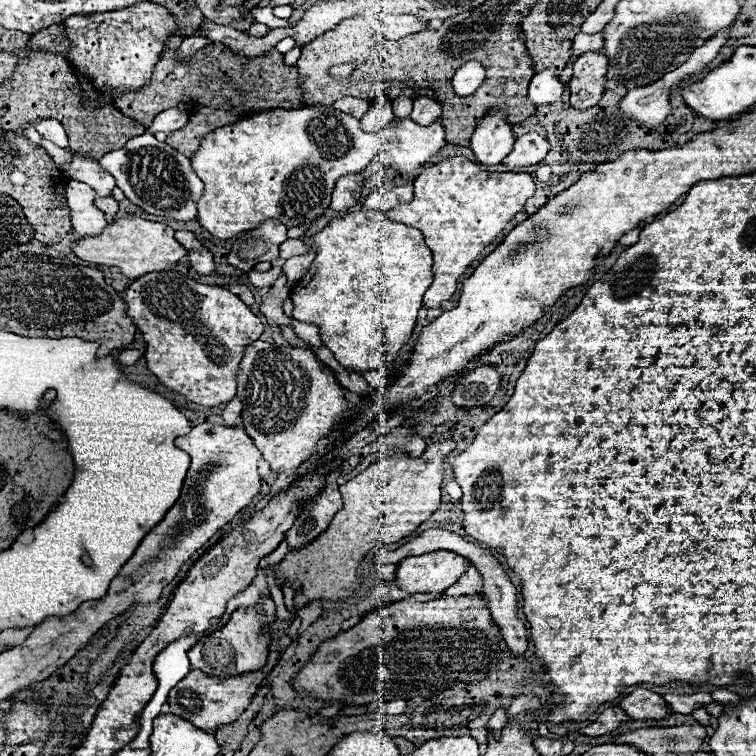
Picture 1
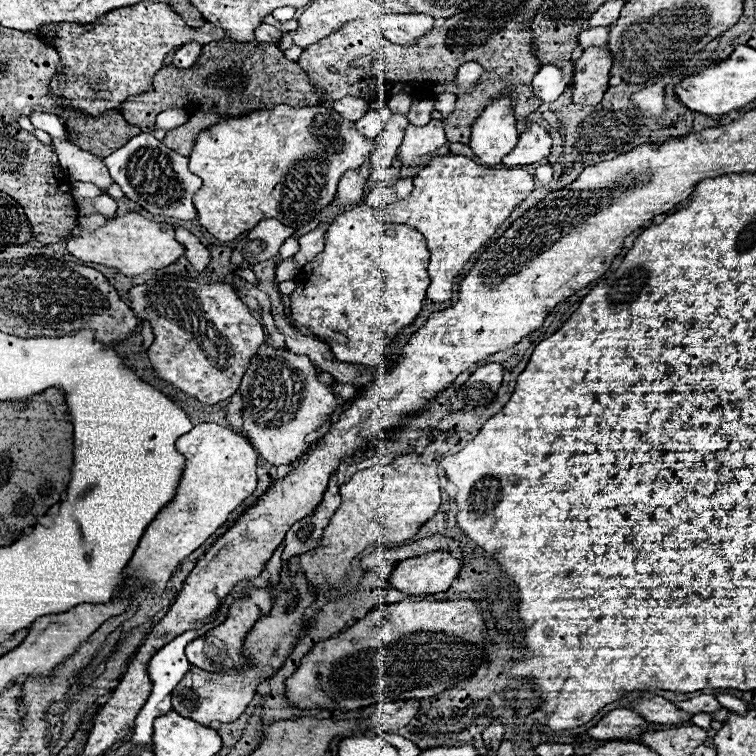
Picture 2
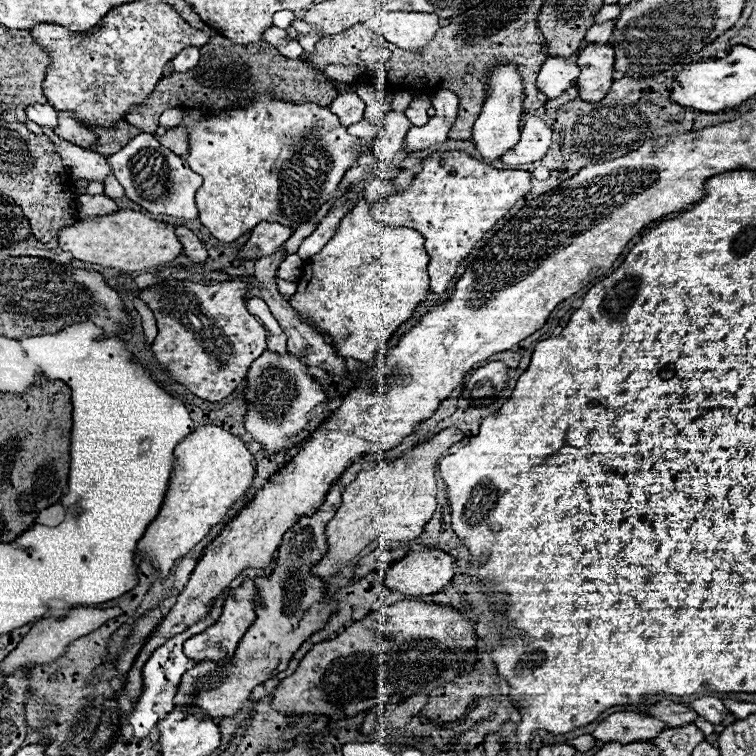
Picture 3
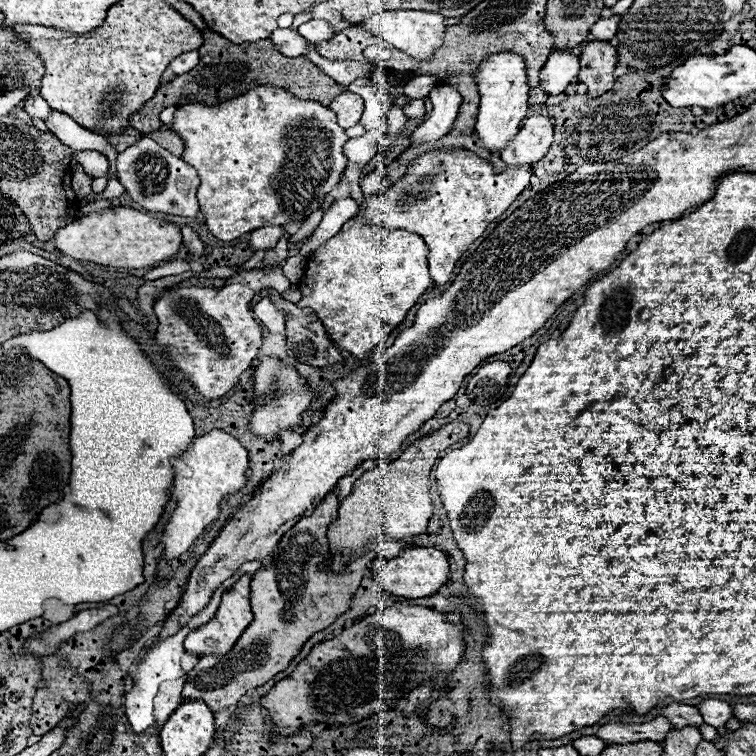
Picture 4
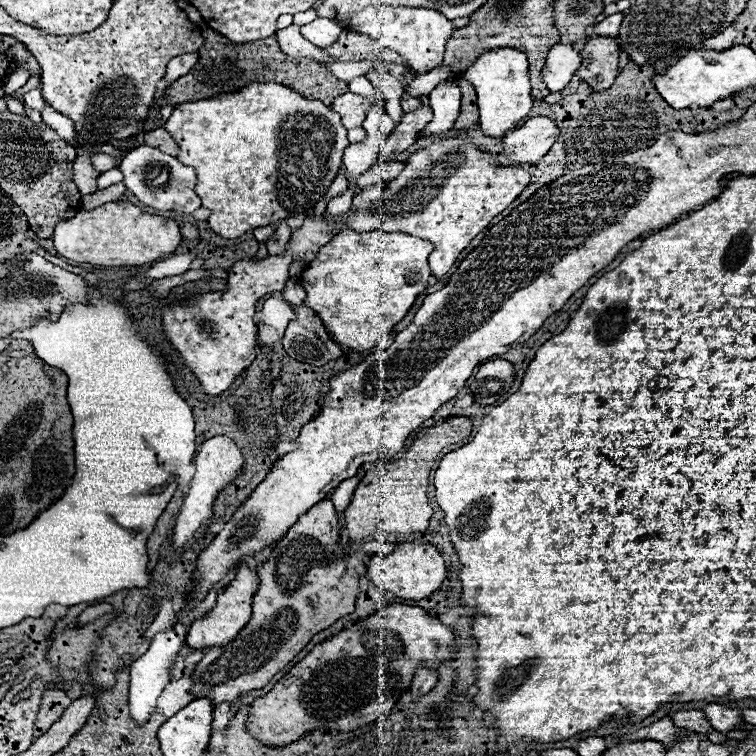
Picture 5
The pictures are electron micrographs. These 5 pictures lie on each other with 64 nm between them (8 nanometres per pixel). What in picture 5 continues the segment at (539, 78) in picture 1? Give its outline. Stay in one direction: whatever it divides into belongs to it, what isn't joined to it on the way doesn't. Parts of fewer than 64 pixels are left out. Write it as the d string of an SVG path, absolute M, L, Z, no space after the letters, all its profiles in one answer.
M558 42L550 48L546 64L542 68L542 78L550 92L560 92L568 86L574 72L580 66L580 52L570 42Z

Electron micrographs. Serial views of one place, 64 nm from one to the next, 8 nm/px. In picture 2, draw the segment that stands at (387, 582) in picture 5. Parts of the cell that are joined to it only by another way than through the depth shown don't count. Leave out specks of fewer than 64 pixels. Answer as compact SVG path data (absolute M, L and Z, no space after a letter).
M428 552L396 564L390 574L390 586L404 594L446 592L460 572L460 560L448 552Z

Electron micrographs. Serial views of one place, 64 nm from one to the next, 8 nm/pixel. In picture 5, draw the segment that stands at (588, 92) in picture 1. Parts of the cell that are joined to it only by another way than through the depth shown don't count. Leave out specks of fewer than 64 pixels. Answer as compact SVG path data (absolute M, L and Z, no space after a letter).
M596 36L590 38L584 46L582 64L576 70L580 80L588 82L592 90L606 90L612 86L618 76L618 58L620 44L612 36Z

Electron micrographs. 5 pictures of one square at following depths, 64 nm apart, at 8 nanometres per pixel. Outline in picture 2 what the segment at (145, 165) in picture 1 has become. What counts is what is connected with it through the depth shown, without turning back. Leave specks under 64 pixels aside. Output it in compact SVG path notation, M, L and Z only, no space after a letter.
M138 134L126 146L118 148L114 154L104 158L114 182L124 190L126 198L140 204L150 214L162 214L178 220L196 218L196 208L192 204L194 194L200 190L202 180L188 170L188 158L166 148L152 134Z

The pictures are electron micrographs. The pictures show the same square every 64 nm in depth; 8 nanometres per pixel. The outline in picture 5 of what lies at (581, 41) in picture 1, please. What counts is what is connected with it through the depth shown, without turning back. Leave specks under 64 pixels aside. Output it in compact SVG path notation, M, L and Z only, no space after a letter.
M616 12L616 14L604 18L600 24L594 26L596 34L598 34L598 36L618 36L618 32L620 32L620 24L622 24L622 18L624 18L622 12Z

